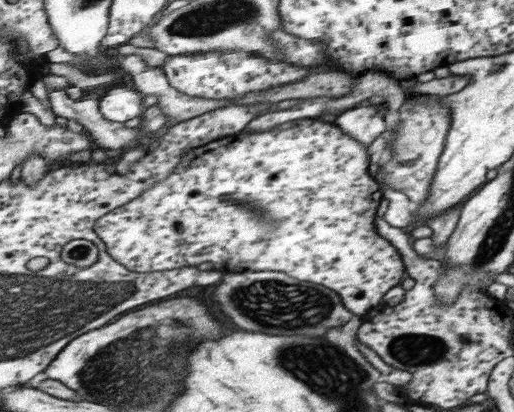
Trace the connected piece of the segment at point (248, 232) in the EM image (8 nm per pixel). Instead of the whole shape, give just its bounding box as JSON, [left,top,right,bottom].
[95,119,404,318]

